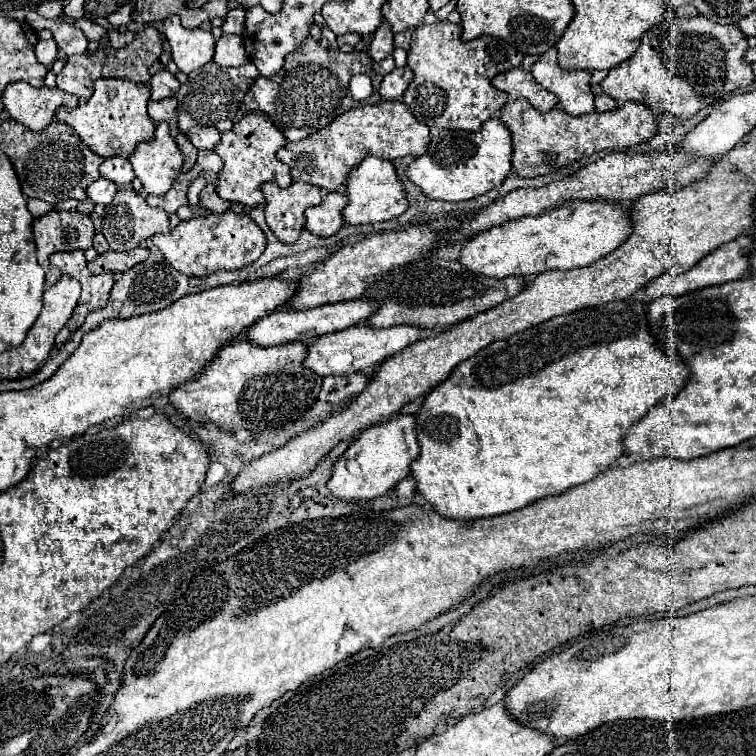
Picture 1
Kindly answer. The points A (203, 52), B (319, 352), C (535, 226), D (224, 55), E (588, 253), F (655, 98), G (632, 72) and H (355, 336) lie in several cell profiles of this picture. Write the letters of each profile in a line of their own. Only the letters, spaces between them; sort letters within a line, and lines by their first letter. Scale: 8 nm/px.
A
B H
C E
D
F G

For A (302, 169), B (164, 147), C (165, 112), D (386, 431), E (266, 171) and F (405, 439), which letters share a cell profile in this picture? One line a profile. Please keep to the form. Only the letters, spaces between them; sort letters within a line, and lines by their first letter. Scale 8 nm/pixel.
A
B
C
D F
E

